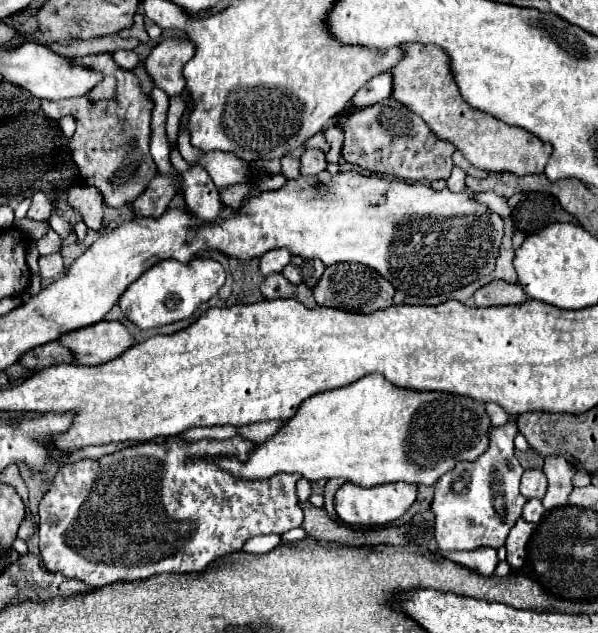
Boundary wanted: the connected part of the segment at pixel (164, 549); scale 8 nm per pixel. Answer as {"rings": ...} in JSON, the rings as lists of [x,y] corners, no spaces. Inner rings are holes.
{"rings":[[[201,440],[167,444],[141,444],[103,456],[101,460],[79,460],[59,468],[49,492],[39,502],[39,548],[49,572],[75,578],[91,588],[101,588],[119,580],[143,580],[155,574],[201,572],[215,558],[241,550],[243,542],[263,534],[283,534],[303,524],[297,504],[297,474],[277,474],[267,480],[239,480],[215,464],[183,464],[185,456],[237,454],[241,460],[251,450],[249,440]]]}

